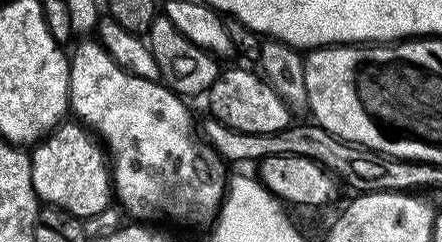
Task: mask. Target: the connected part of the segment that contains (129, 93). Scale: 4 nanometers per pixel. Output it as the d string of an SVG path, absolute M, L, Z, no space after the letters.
M81 40L77 47L74 48L73 54L69 58L69 108L75 115L78 114L80 121L100 141L111 159L111 173L113 175L113 193L116 201L125 205L125 210L134 219L144 219L144 214L154 214L157 218L170 218L173 222L194 222L195 225L201 226L204 222L212 223L217 215L221 213L221 204L225 200L225 191L227 189L227 173L225 167L227 162L217 153L208 141L199 133L199 126L193 123L193 114L189 111L189 106L184 97L169 89L164 82L152 78L144 78L138 74L133 74L129 70L123 69L109 53L105 51L104 46L97 40Z

